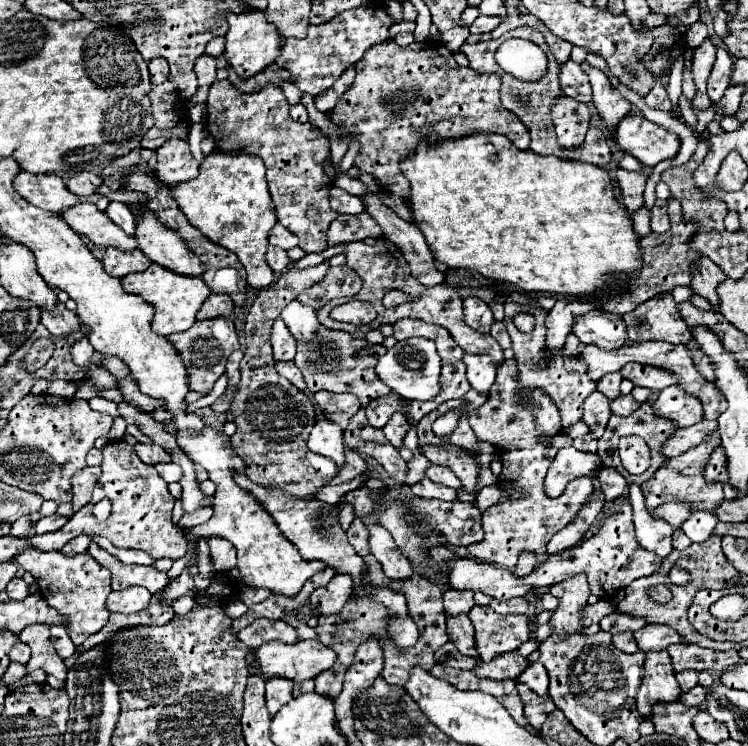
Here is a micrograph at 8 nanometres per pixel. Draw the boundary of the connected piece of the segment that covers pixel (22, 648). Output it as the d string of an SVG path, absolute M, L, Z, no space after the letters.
M17 638L15 646L13 646L11 652L9 652L9 660L11 660L11 662L27 664L27 662L29 662L29 656L31 656L31 648L27 648L27 644L23 644L23 642Z

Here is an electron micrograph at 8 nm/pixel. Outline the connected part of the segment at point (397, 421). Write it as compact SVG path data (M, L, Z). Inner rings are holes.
M393 414L389 424L383 428L383 432L385 432L385 438L399 450L403 446L403 436L407 434L407 428L409 428L409 424L407 424L405 416L403 414Z

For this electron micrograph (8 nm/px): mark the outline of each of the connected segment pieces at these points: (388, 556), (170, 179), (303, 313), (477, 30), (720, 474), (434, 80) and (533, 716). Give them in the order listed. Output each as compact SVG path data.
M369 526L369 546L371 554L381 562L387 578L409 580L415 574L413 564L407 560L407 556L403 556L403 552L399 552L399 548L395 548L391 534L383 526Z
M167 140L167 144L157 150L157 156L155 176L169 186L187 182L199 174L199 162L193 158L185 140Z
M293 300L283 308L281 320L287 324L295 340L311 340L315 336L315 330L321 326L315 310L311 306L301 304L299 300Z
M479 16L473 26L469 28L471 34L485 34L485 32L493 32L499 26L501 18L499 16Z
M715 448L713 456L711 456L711 462L707 464L707 470L705 470L705 478L707 480L715 480L715 482L721 482L721 484L727 484L727 462L725 462L725 452L723 448Z
M387 40L383 44L375 44L375 48L371 48L371 58L359 60L355 68L355 82L339 98L335 110L329 112L329 118L336 125L342 126L345 134L361 144L359 156L355 158L355 166L361 170L361 174L373 174L379 186L383 186L389 194L407 194L409 182L399 170L399 158L415 152L419 140L445 140L455 136L469 136L475 132L495 132L507 136L517 148L529 150L529 130L513 112L507 112L501 106L499 76L461 68L443 44L411 50L411 46L401 48L393 40Z
M517 684L519 696L525 704L525 718L533 728L541 728L541 724L545 722L545 718L555 710L555 704L549 696L539 696L535 694L527 684Z

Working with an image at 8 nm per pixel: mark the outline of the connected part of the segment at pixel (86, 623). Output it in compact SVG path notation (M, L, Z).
M27 548L19 552L15 560L25 572L33 574L47 604L67 618L65 626L75 646L79 646L87 636L99 632L107 624L109 612L105 608L105 600L111 592L111 572L99 566L91 556L83 552L69 558L61 552L39 552L37 548Z

